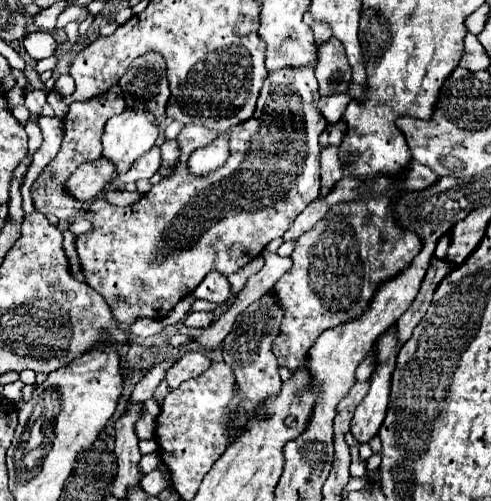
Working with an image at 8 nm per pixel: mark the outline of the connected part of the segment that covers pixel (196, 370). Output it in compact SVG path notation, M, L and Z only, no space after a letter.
M188 351L176 365L172 365L172 369L168 369L166 379L160 383L160 387L156 389L154 399L160 403L164 401L164 397L174 391L176 387L180 387L184 381L202 375L208 367L210 367L210 359L206 357L204 351Z

